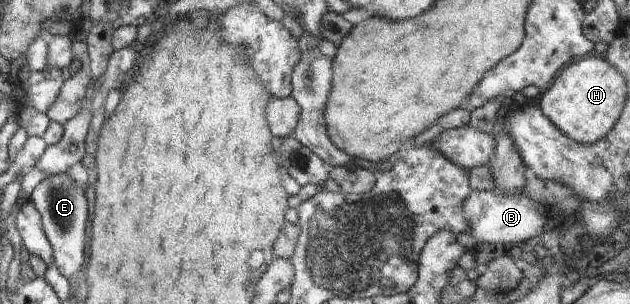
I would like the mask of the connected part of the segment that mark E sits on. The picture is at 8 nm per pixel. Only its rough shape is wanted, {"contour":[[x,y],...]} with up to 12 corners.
{"contour":[[66,173],[30,198],[66,278],[84,264],[85,193]]}

